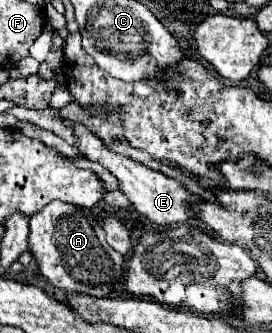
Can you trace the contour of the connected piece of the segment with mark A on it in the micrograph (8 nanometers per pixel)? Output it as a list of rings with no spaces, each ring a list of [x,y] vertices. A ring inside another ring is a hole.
[[[54,201],[30,217],[28,249],[38,261],[40,273],[54,287],[68,293],[110,297],[124,275],[124,257],[110,249],[100,221],[90,209],[78,209],[70,203]]]

